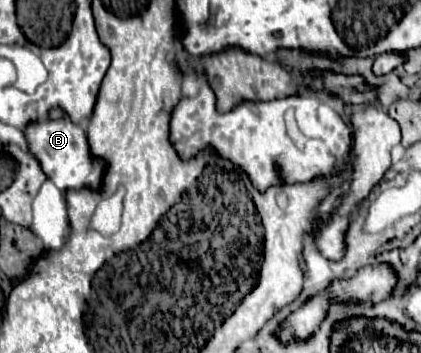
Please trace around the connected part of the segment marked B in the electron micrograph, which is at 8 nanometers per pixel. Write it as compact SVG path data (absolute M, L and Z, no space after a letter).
M67 116L59 120L45 120L43 124L29 124L27 130L27 140L29 140L29 150L41 160L41 168L47 174L49 180L57 184L61 190L101 190L103 178L107 172L107 162L103 158L97 158L91 154L89 144L87 144L87 134L73 124Z

